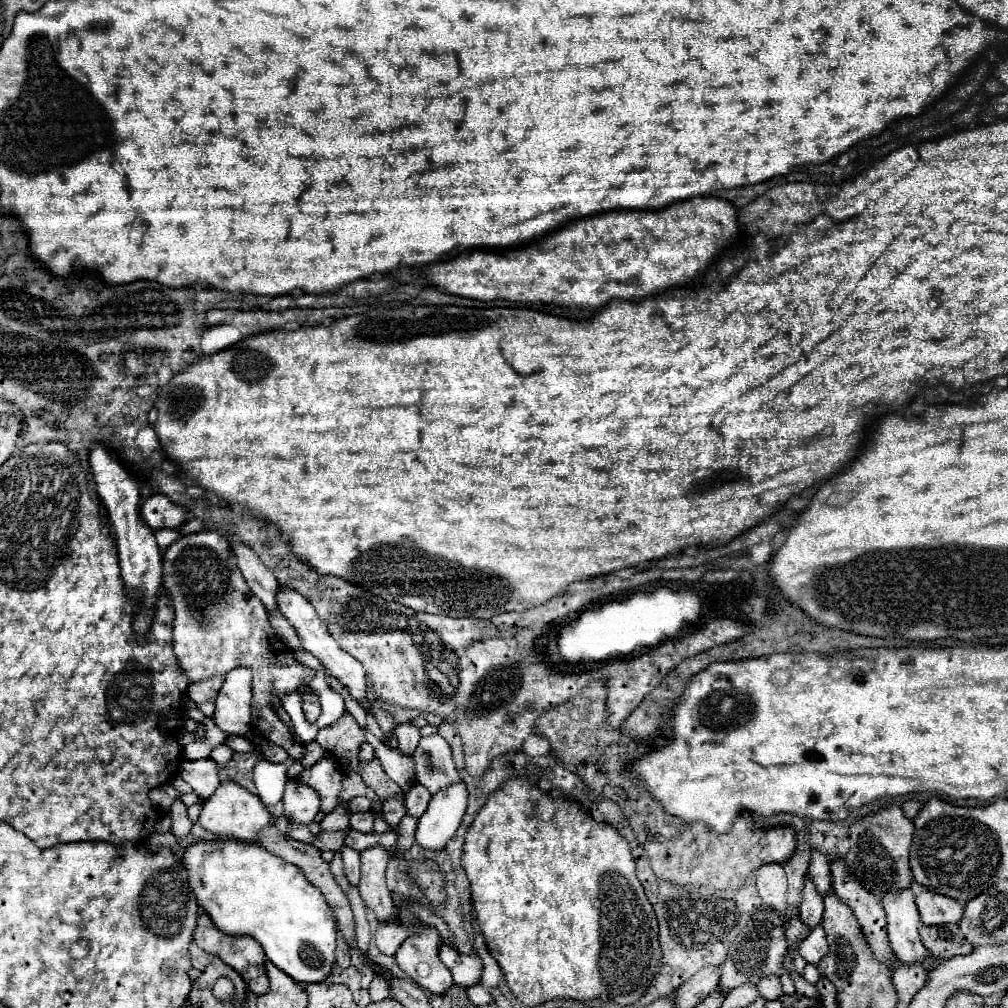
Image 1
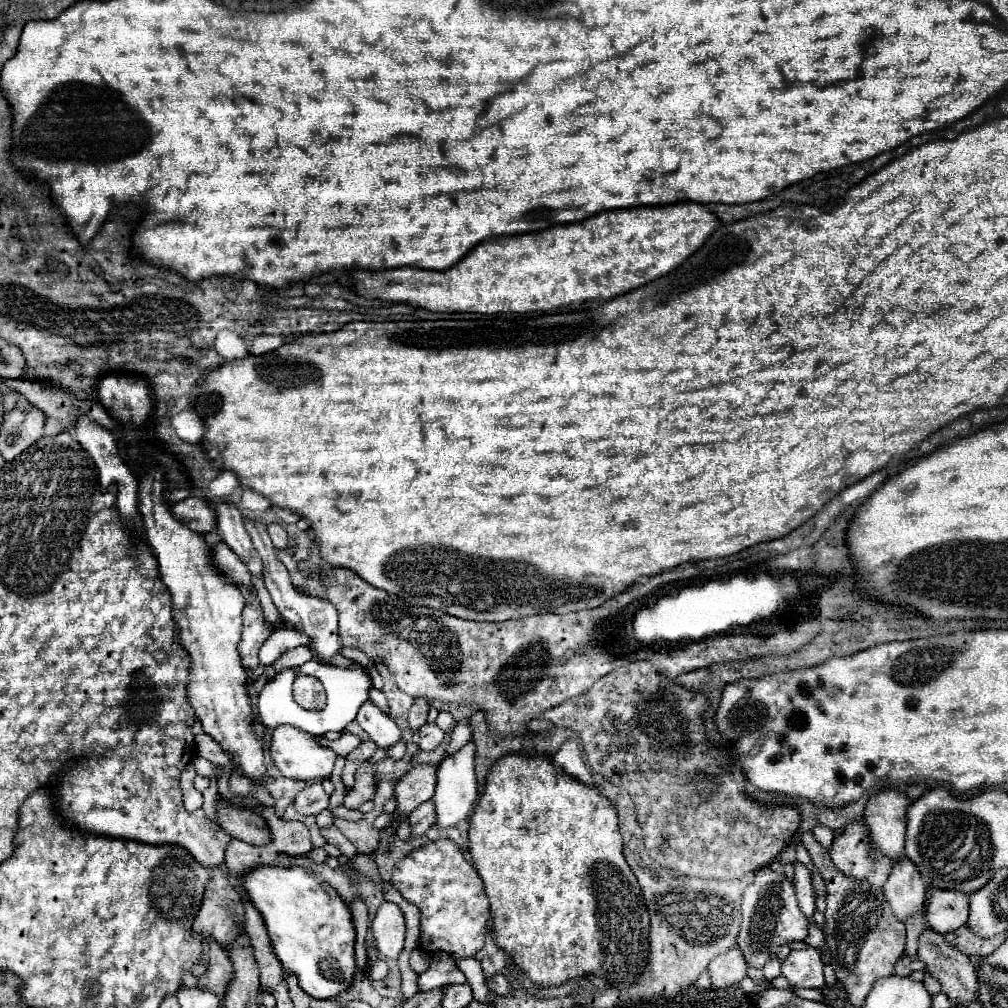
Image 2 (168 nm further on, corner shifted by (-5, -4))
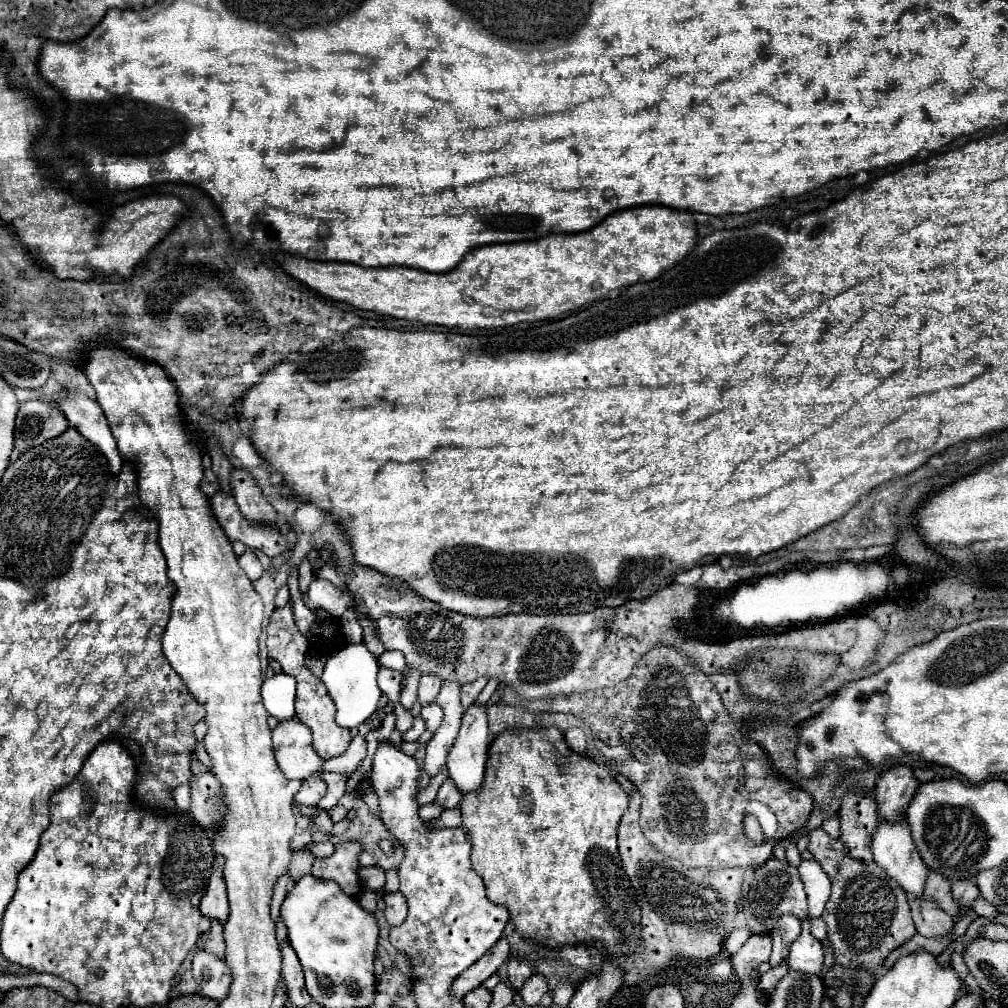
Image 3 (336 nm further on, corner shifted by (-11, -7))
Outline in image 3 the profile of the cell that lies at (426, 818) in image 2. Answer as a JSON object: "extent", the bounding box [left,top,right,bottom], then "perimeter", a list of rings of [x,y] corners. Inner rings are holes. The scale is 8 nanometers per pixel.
{"extent":[436,781,460,809],"perimeter":[[[444,781],[438,795],[436,795],[436,805],[440,805],[442,809],[456,809],[460,805],[460,793],[456,793],[456,785],[452,785],[452,781]]]}

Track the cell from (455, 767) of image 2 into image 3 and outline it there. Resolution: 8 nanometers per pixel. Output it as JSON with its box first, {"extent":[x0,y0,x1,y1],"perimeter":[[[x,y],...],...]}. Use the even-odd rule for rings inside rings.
{"extent":[448,707,490,797],"perimeter":[[[468,707],[468,711],[462,717],[460,733],[448,753],[448,777],[454,781],[462,797],[470,791],[480,791],[484,783],[484,769],[486,769],[486,751],[488,751],[490,739],[488,739],[488,723],[486,723],[486,711],[484,707]]]}

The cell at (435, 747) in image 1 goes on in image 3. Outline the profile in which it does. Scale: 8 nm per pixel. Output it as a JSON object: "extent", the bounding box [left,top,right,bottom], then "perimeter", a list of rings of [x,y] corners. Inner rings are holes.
{"extent":[422,703,444,733],"perimeter":[[[432,703],[432,705],[428,705],[428,709],[422,709],[422,719],[426,723],[426,729],[436,733],[436,729],[442,725],[444,713],[442,713],[442,709],[436,703]]]}

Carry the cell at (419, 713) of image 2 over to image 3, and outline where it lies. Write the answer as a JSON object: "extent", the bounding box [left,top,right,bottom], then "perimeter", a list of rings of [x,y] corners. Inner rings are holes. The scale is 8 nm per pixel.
{"extent":[418,675,442,707],"perimeter":[[[422,675],[422,677],[420,677],[420,687],[418,687],[418,703],[420,703],[422,707],[430,705],[430,703],[436,699],[440,687],[442,687],[442,683],[440,683],[438,677]]]}

